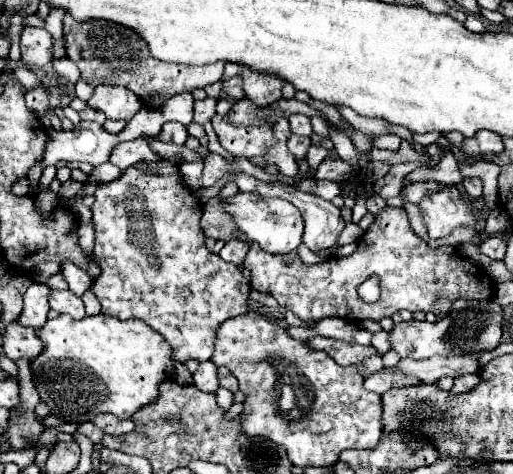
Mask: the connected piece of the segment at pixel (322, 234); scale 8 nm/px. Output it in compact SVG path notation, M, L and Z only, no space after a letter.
M245 171L225 173L223 177L217 179L217 183L221 183L221 185L227 183L227 181L233 181L233 183L239 187L239 191L243 191L243 193L255 193L255 195L259 195L259 197L263 197L263 199L279 197L279 199L285 199L285 201L293 203L293 205L301 211L301 215L303 215L303 219L305 219L303 243L305 243L311 251L319 251L319 249L329 249L329 247L333 247L335 241L337 241L337 235L339 235L339 233L343 231L343 227L345 227L345 221L343 221L343 217L341 217L341 209L337 209L333 203L329 203L329 201L325 201L325 199L321 199L321 197L317 197L317 195L303 193L301 189L297 189L297 187L293 187L293 185L289 185L289 183L283 183L283 181L263 183L263 181L259 181L257 177L247 175Z

